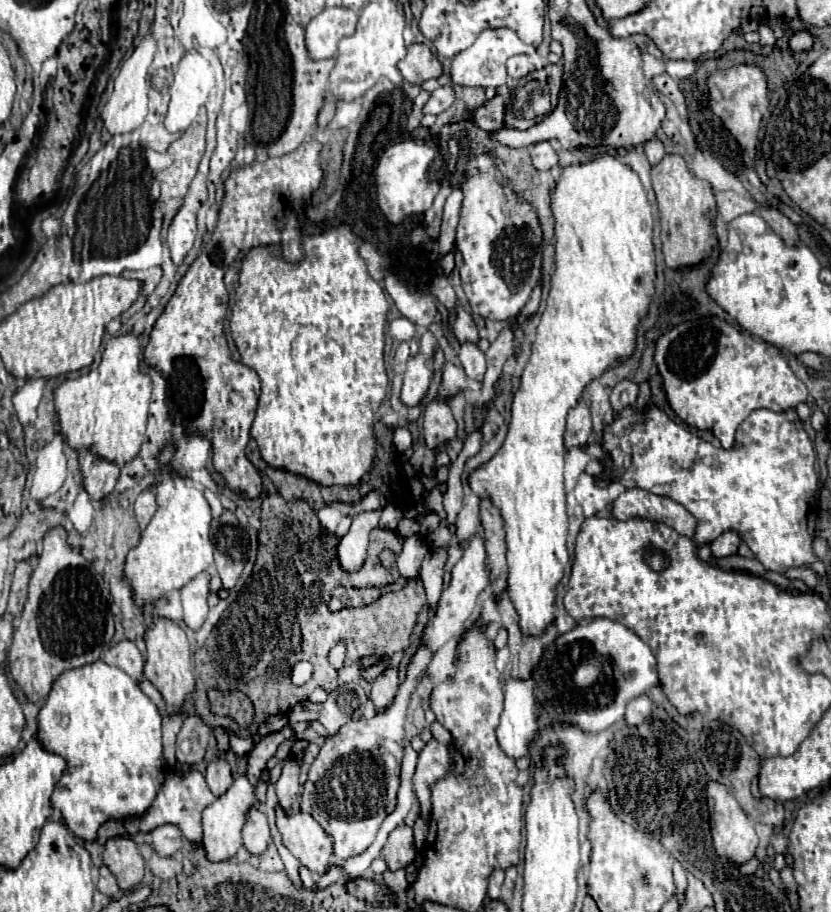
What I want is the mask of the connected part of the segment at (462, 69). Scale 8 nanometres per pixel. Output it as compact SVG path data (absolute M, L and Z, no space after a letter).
M510 28L484 30L470 48L466 48L454 56L452 70L450 70L452 80L454 80L454 84L462 84L462 86L482 86L482 88L494 86L494 88L498 88L506 82L506 60L510 56L516 56L522 52L526 52L526 44L516 36L514 30L510 30Z

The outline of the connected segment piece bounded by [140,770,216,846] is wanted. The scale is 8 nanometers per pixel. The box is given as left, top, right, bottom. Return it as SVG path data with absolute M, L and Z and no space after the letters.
M192 770L184 778L165 780L164 786L160 788L160 792L158 792L158 796L154 800L154 804L150 806L150 810L140 820L140 832L142 834L148 834L156 826L160 826L160 824L176 824L182 830L182 834L186 836L186 840L190 840L194 846L202 846L200 816L202 816L202 810L208 804L212 804L214 800L216 800L216 796L208 790L208 784L206 784L204 776L200 772L196 772L196 770Z

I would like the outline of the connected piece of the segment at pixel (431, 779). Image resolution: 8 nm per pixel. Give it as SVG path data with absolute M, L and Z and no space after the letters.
M430 740L422 752L418 754L416 774L414 774L414 790L422 806L422 818L426 818L432 812L432 784L442 780L450 770L450 752L444 744L438 740Z

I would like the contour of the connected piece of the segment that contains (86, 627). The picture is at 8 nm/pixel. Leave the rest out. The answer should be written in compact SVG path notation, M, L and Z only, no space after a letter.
M52 528L44 536L44 550L30 578L28 600L8 652L10 674L28 702L42 702L52 682L64 670L80 668L100 658L114 636L114 618L108 598L110 592L102 574L94 570L92 562L68 546L62 528Z

